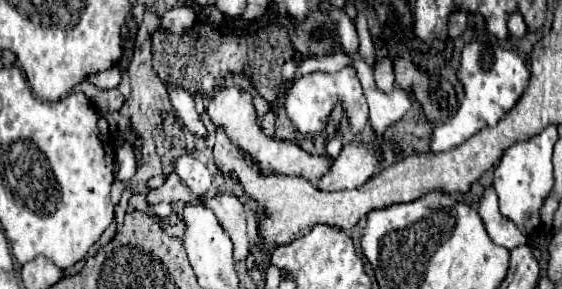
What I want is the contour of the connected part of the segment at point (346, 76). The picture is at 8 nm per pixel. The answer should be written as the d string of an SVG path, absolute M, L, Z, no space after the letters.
M352 66L342 68L338 74L324 74L324 72L316 72L316 74L308 74L302 76L300 80L294 82L294 86L288 92L286 98L286 112L290 122L296 126L298 132L302 132L304 136L318 136L324 126L326 120L330 116L330 110L334 104L342 104L346 116L350 118L350 128L354 134L360 134L362 128L366 126L366 116L368 116L368 104L362 92L362 86L356 78L356 70Z

